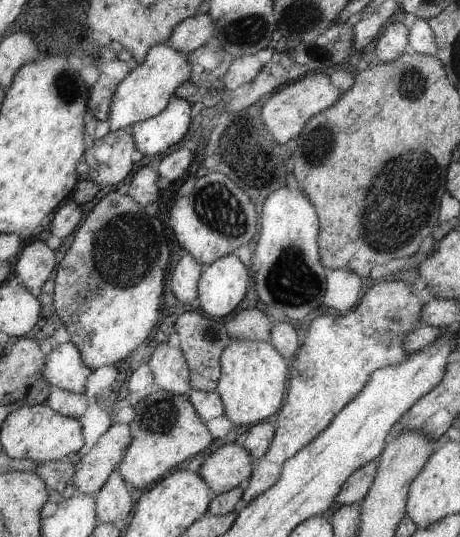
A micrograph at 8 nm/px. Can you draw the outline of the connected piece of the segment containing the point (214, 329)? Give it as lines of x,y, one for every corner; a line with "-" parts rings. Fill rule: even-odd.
196,310
183,313
174,325
174,330
180,337
179,347
190,366
192,390
215,392
218,387
220,355
231,342
229,331
226,329
227,319
229,317
223,319
207,317

